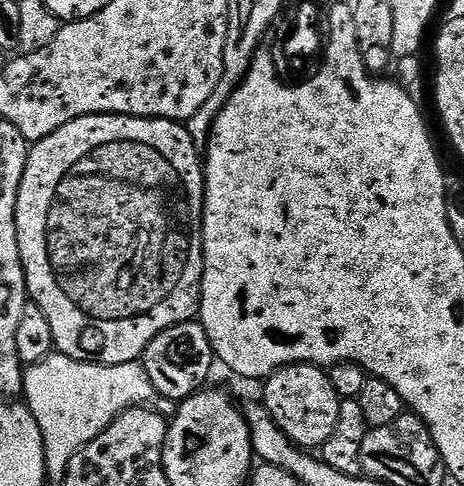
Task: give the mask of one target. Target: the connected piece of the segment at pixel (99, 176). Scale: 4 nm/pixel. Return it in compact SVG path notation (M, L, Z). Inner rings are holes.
M86 114L56 126L50 134L28 149L25 172L17 196L17 244L21 248L21 264L27 281L30 301L45 312L53 331L55 350L70 358L98 360L104 364L135 360L142 355L147 341L178 322L196 317L203 281L203 192L205 162L200 147L189 136L186 125L172 118L152 118L134 114Z

